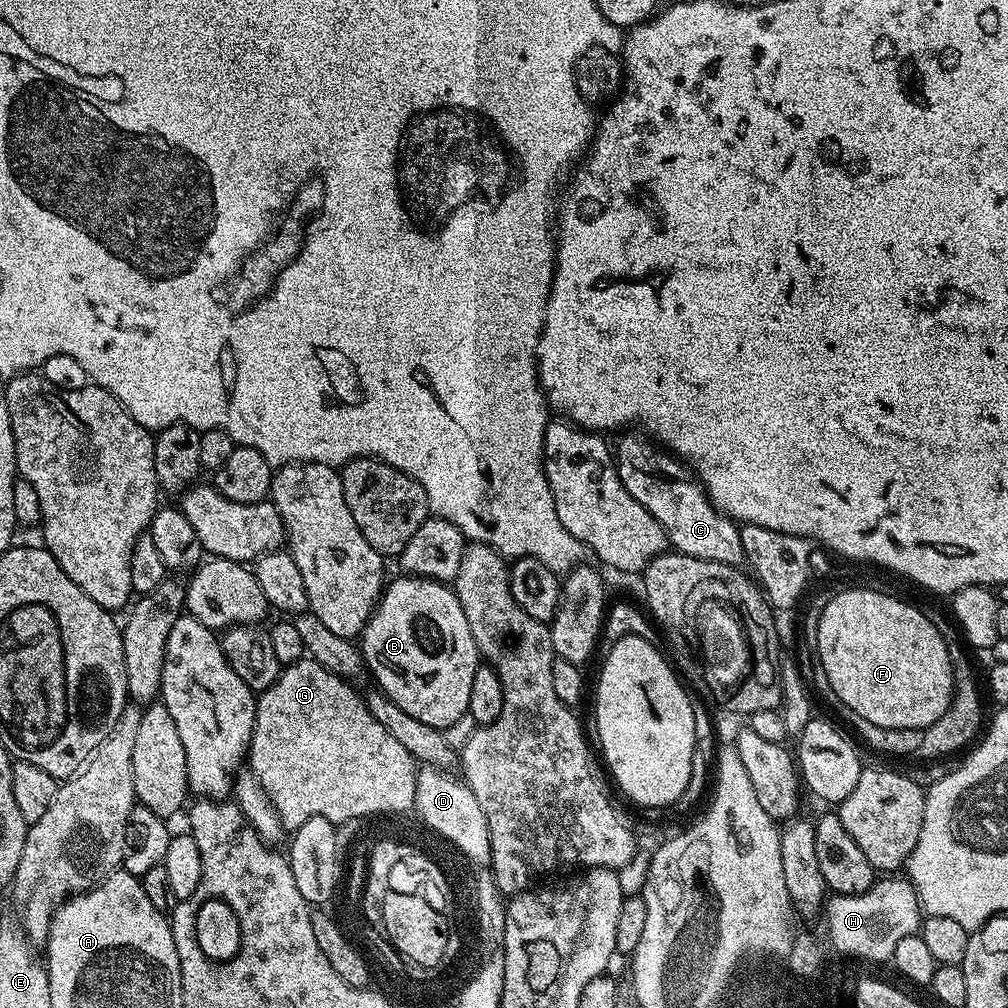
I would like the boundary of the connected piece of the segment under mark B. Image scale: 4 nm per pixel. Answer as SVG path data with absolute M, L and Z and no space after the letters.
M400 574L397 577L397 580L389 579L384 591L380 593L376 608L370 614L363 632L358 637L358 647L361 654L364 655L367 675L369 677L372 675L376 679L375 687L388 696L390 702L404 710L409 716L416 718L418 722L443 730L454 726L454 722L458 722L458 718L468 715L470 686L474 682L474 670L481 667L482 657L474 642L474 634L470 634L470 622L466 622L466 614L462 614L462 606L458 602L455 591L449 585L440 584L437 580L423 580L420 576Z

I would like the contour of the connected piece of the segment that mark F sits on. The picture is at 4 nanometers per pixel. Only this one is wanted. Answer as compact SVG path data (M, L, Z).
M848 588L840 590L836 597L831 598L826 605L826 610L822 613L822 618L818 623L817 644L814 652L820 655L820 664L824 667L824 676L828 679L828 684L832 687L832 692L841 700L844 708L854 710L854 714L862 714L866 722L874 722L874 726L886 726L887 728L928 728L932 723L938 722L943 712L946 711L952 701L952 668L950 656L947 654L946 642L943 641L942 634L939 633L938 626L934 621L926 618L922 610L915 603L907 604L904 600L899 600L896 596L887 596L884 592L875 592L872 588Z

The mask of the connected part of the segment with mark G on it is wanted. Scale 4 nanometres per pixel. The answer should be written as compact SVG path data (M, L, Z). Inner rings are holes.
M311 658L287 665L280 677L256 697L256 717L247 763L256 781L266 790L285 829L294 830L306 818L321 816L340 825L379 812L413 811L416 802L418 761L370 714L365 701L356 697L353 685L326 670Z

